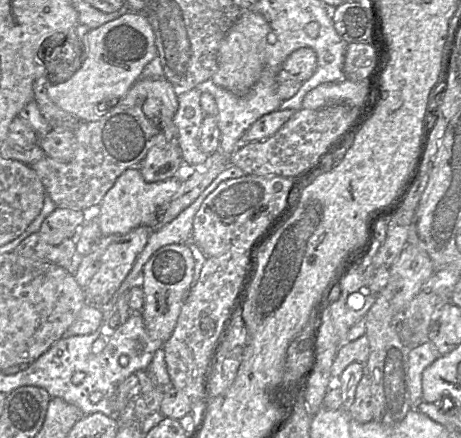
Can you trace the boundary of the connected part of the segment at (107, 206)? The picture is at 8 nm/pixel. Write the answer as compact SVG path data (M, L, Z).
M132 167L117 178L92 214L96 215L103 236L125 234L139 226L148 226L157 210L174 196L180 185L181 181L175 177L149 183L143 178L139 167Z

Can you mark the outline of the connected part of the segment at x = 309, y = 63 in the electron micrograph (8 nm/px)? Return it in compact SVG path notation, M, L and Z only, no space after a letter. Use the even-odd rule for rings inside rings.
M309 47L299 48L283 62L276 80L279 84L289 80L304 82L314 74L316 67L316 52Z

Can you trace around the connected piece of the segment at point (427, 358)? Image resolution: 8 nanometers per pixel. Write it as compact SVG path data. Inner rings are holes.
M431 342L423 343L410 349L409 362L409 393L411 408L417 407L422 401L422 373L439 356L435 346Z

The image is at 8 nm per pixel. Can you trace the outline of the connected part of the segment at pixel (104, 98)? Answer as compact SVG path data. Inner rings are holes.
M126 10L119 17L105 24L90 29L87 33L87 48L86 57L84 58L84 52L82 57L80 57L79 68L65 81L52 81L49 76L47 76L48 81L46 82L46 90L49 98L62 110L75 115L81 121L96 121L103 117L107 112L109 112L116 103L128 92L128 90L133 86L133 84L140 79L144 67L157 55L157 48L154 43L154 33L147 17L141 11L130 11Z

